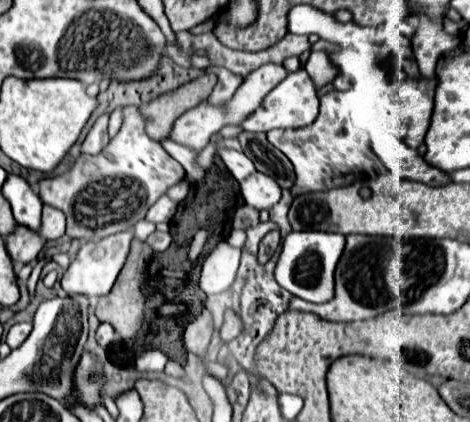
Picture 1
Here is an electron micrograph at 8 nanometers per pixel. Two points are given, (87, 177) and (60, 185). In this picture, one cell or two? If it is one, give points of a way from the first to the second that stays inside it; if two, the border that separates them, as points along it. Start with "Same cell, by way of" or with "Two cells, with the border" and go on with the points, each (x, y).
Same cell, by way of (73, 189)

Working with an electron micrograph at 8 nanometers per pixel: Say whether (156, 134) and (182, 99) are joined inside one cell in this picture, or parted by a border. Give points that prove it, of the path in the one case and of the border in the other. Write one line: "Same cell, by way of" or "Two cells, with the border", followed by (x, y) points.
Same cell, by way of (166, 117)

